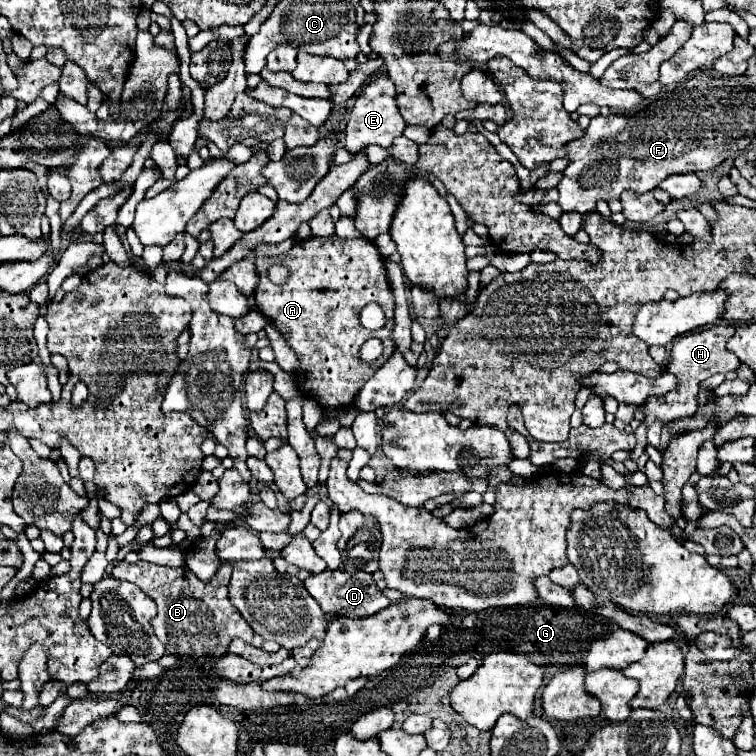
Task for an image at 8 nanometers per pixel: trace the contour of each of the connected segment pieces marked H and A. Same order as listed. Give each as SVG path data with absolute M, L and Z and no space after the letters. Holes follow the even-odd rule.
M713 325L709 329L697 331L697 333L689 333L689 335L681 335L677 337L677 341L673 341L669 357L667 357L667 371L673 373L679 383L673 391L669 391L669 395L663 397L653 397L643 405L643 411L647 413L645 425L649 427L655 419L661 421L674 421L685 417L695 415L697 411L697 395L699 395L699 385L715 375L715 373L729 373L729 371L737 371L741 361L737 359L737 355L733 355L731 351L727 351L725 343L727 339L733 335L735 327L733 325Z
M309 237L295 241L289 253L277 257L259 255L257 261L259 287L255 293L257 309L275 323L283 333L289 347L299 359L299 391L317 401L321 409L347 409L353 407L357 391L365 385L365 379L389 359L395 351L391 331L395 327L395 297L387 281L385 261L375 243L359 239L337 239L333 237ZM273 263L289 267L291 275L283 287L269 281L267 269ZM377 301L387 317L387 325L379 331L367 331L359 323L359 311L363 305ZM371 337L383 343L379 359L367 363L359 357L359 349Z

